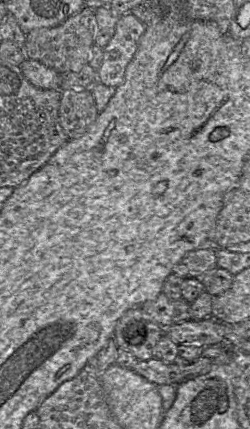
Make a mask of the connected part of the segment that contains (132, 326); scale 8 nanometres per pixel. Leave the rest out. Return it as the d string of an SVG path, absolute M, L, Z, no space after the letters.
M134 307L127 310L118 320L113 339L118 348L130 352L138 360L149 360L154 357L154 348L164 330L151 321L140 307Z

